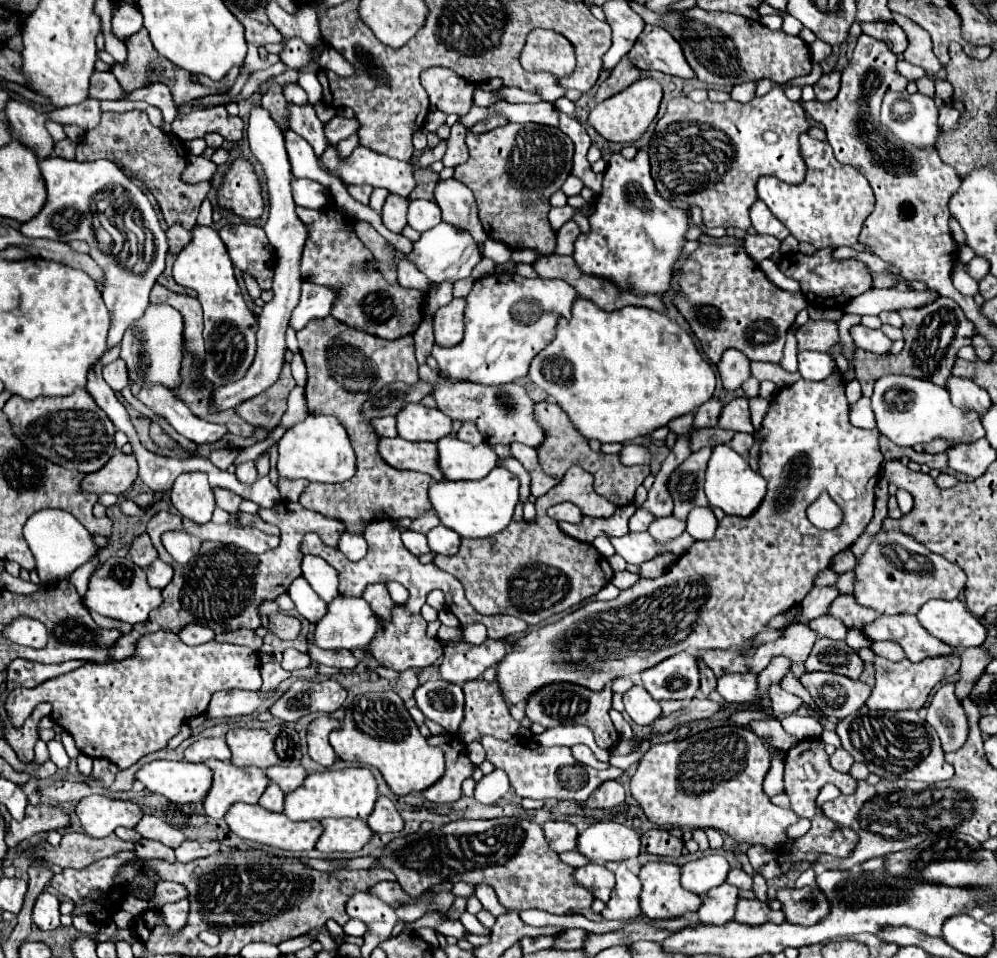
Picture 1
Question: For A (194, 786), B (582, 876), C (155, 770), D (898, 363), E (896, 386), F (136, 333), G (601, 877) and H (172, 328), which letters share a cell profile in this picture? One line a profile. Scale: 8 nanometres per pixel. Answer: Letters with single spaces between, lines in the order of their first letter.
A C
B G
D
E
F H

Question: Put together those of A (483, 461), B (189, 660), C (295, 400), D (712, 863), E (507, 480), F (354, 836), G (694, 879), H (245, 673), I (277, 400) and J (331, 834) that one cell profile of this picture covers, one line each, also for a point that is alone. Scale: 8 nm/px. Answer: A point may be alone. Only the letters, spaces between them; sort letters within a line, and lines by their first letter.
A
B H
C
D G
E
F J
I

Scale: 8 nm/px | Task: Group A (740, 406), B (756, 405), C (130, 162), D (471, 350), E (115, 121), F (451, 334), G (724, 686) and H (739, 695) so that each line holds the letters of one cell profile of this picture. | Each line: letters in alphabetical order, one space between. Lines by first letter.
A
B
C E
D
F
G H

